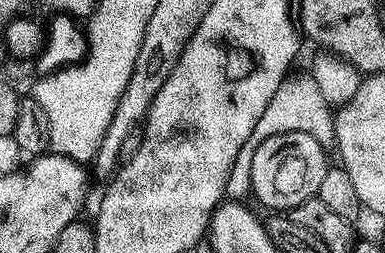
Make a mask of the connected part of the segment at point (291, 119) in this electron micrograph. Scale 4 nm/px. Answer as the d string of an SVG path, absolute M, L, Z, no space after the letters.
M312 73L295 74L286 77L285 81L279 84L275 96L271 96L271 104L267 104L267 109L263 111L263 116L259 116L259 121L255 123L251 136L247 136L247 144L239 148L239 156L235 156L235 164L231 164L231 176L227 176L225 193L230 199L241 200L244 199L244 194L250 193L251 160L255 156L255 148L259 148L263 140L271 136L279 136L283 132L307 132L307 136L315 136L315 140L319 140L321 146L329 148L334 145L333 119L335 114L330 102L325 99L323 92L319 92L319 84L315 84Z

